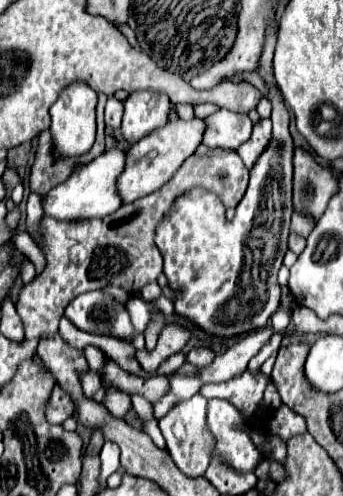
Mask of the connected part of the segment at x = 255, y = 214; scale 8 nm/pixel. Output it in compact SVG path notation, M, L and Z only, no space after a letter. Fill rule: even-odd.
M276 22L268 28L266 48L262 52L260 62L260 74L264 76L268 88L270 88L270 100L272 100L272 142L268 144L268 150L260 156L260 162L250 172L250 184L242 198L242 202L236 208L234 220L226 220L224 206L220 198L204 188L192 188L186 194L180 194L172 208L166 212L166 216L156 226L156 246L164 258L164 276L168 278L168 286L176 292L174 296L174 312L186 320L190 320L194 326L204 330L210 336L216 338L234 338L242 334L256 332L264 326L268 326L270 316L280 306L280 286L278 286L278 270L282 266L282 258L288 250L288 232L290 232L290 216L292 216L292 156L294 156L294 144L292 136L288 132L288 110L280 98L278 88L272 82L270 66L276 46Z

